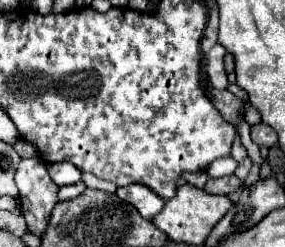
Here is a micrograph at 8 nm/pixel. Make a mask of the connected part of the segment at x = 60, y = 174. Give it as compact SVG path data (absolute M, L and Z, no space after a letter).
M60 162L60 164L48 164L48 174L58 186L66 186L81 180L82 172L74 164Z

